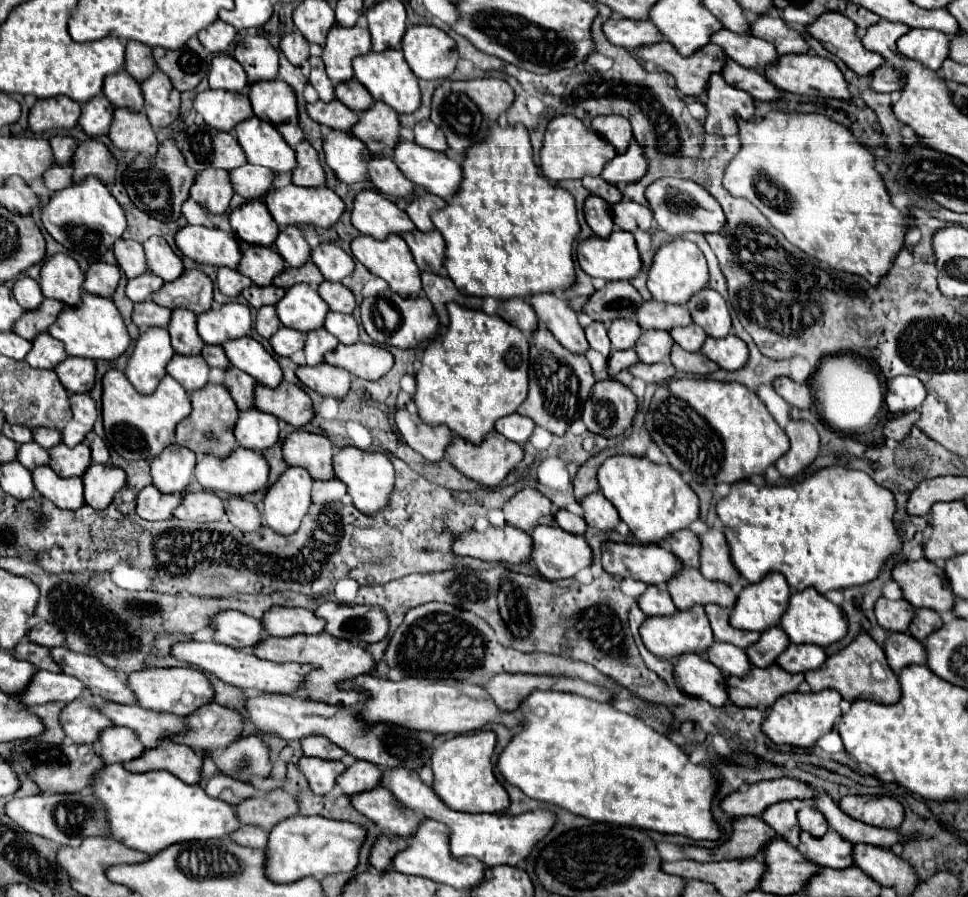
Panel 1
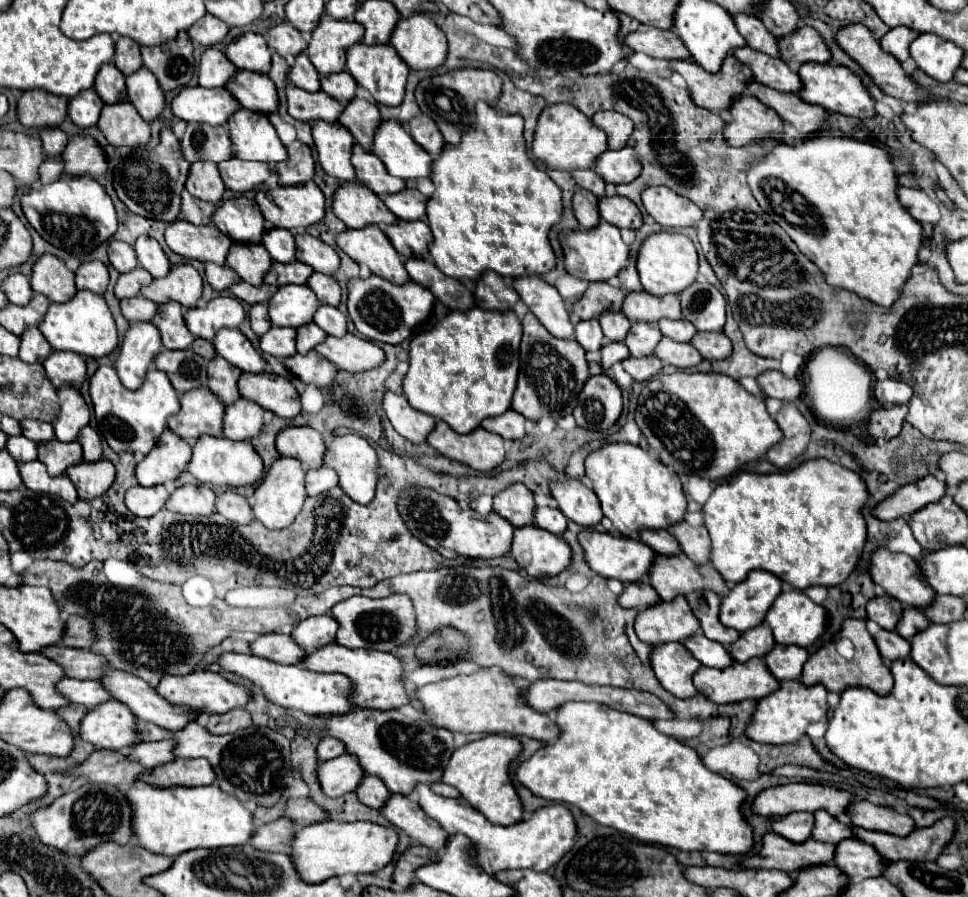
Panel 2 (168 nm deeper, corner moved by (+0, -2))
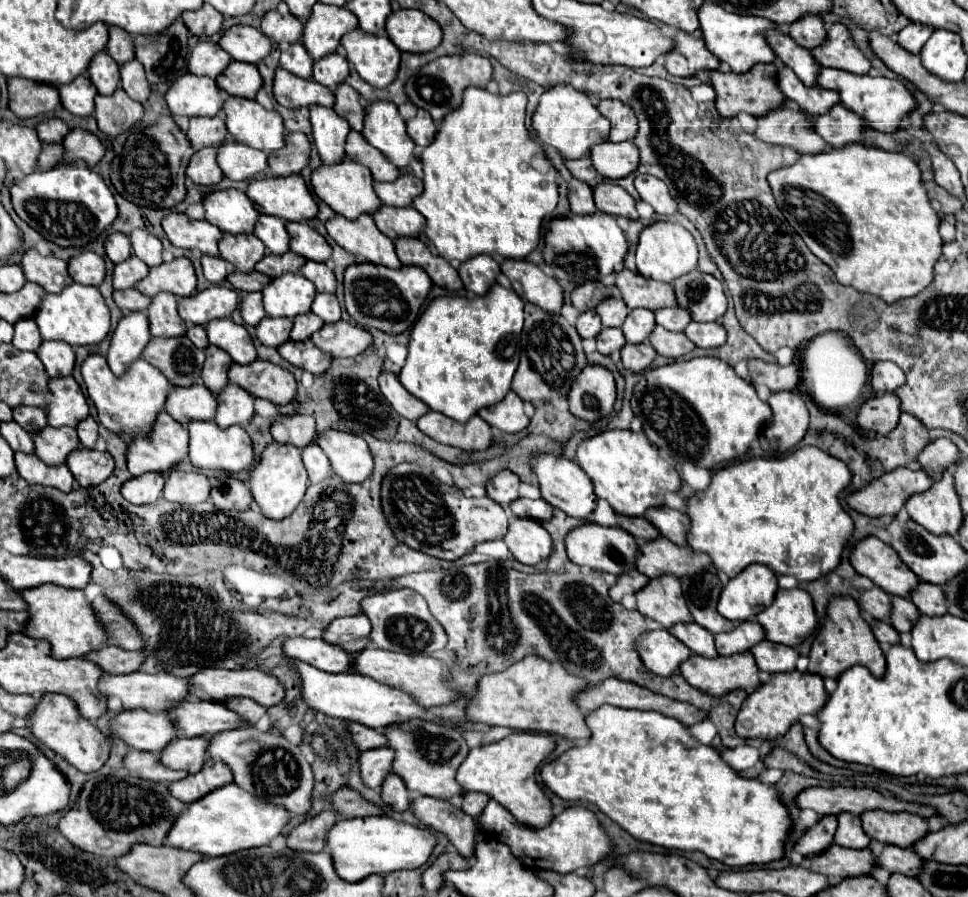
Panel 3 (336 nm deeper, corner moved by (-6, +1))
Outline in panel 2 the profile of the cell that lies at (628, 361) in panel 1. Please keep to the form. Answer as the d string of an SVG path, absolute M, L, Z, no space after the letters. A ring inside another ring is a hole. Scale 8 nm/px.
M608 341L608 343L604 343L604 345L600 347L600 355L602 355L600 365L602 365L604 369L608 369L608 367L612 367L614 363L624 361L624 359L630 355L630 351L628 351L628 347L626 347L624 343L612 343L612 341Z

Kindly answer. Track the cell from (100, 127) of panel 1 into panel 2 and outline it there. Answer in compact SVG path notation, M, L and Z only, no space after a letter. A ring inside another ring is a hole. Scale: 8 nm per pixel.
M84 91L84 95L76 95L76 99L68 99L68 117L78 127L90 127L98 123L102 99L98 99L96 91Z

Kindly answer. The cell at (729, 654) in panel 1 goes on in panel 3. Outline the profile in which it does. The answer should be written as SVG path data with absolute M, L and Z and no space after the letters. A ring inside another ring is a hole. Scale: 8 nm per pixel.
M696 622L678 624L678 628L670 628L670 632L680 642L684 642L694 654L708 656L708 658L716 658L718 656L718 650L714 646L714 636L706 628L702 628L700 624L696 624Z

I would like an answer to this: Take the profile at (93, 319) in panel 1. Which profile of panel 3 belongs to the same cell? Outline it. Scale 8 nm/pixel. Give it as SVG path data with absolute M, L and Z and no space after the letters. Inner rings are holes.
M70 284L60 294L44 294L34 320L42 340L64 340L72 346L100 344L110 334L110 310L96 286Z

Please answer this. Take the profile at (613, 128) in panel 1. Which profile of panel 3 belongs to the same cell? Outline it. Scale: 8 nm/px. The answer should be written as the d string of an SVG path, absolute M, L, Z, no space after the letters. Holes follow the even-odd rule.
M600 100L598 110L610 120L610 142L626 142L632 140L638 132L636 114L630 106L620 100Z

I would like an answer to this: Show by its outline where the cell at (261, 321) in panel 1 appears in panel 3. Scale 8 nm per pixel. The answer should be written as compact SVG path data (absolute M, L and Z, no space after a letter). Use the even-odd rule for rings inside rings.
M254 292L254 294L246 294L244 300L240 302L240 312L246 324L256 326L262 318L266 318L266 310L262 304L262 294Z

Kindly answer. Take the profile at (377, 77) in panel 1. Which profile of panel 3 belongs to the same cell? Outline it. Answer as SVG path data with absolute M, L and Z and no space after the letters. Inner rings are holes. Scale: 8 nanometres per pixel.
M354 30L342 36L342 46L350 66L374 88L390 86L400 68L400 50L386 36L366 36Z

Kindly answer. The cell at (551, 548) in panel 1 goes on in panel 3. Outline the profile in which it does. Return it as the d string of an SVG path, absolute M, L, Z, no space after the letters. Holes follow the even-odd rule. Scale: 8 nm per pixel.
M528 518L512 520L504 536L504 542L508 544L514 558L522 564L536 566L536 564L548 562L552 554L550 534L544 530L540 522L534 522Z

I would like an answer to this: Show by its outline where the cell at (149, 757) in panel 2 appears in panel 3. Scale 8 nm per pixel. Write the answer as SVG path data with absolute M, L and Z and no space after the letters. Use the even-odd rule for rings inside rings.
M178 736L160 752L162 766L170 770L198 772L198 768L202 768L202 760L206 760L204 736L194 736L194 738Z

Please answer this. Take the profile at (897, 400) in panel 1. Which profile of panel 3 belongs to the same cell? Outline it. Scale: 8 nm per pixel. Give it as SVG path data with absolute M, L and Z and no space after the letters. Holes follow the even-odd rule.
M876 362L872 368L872 388L876 394L896 392L906 384L904 372L894 362Z

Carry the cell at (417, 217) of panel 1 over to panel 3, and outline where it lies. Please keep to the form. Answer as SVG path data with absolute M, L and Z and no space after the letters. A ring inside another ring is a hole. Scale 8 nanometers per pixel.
M402 174L396 182L374 184L374 190L384 206L406 208L406 206L412 206L414 198L420 196L420 192L424 190L424 184L420 178L412 174Z

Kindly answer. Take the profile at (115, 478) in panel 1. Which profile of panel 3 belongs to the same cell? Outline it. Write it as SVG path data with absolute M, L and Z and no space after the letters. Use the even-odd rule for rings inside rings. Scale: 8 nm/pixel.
M80 448L68 456L66 464L82 488L98 486L114 472L114 458L108 452L98 450Z

